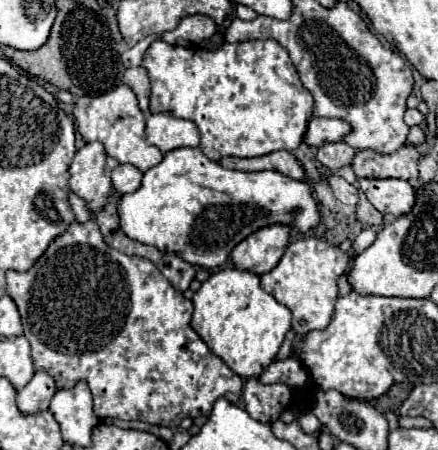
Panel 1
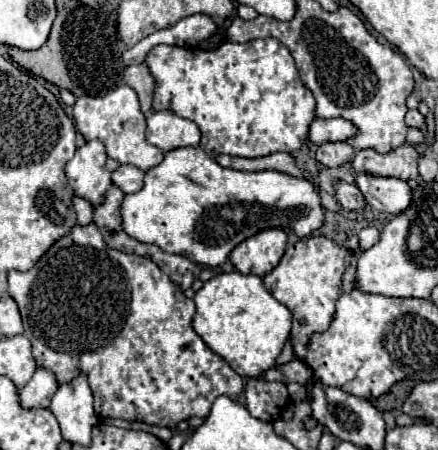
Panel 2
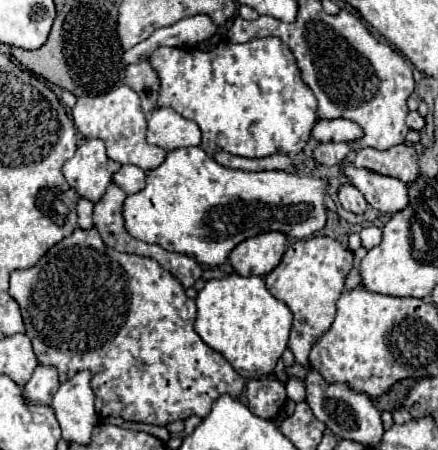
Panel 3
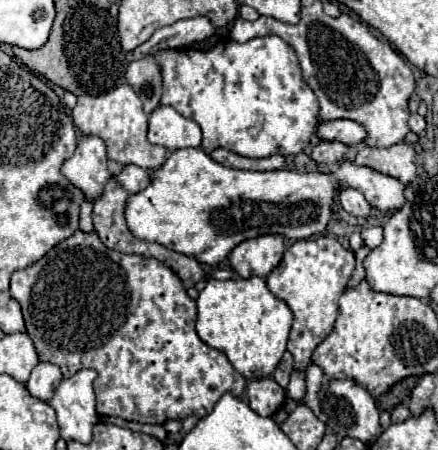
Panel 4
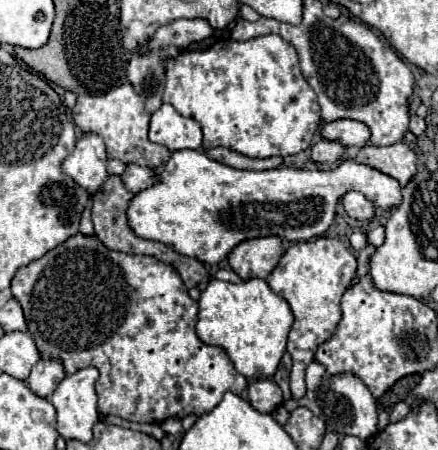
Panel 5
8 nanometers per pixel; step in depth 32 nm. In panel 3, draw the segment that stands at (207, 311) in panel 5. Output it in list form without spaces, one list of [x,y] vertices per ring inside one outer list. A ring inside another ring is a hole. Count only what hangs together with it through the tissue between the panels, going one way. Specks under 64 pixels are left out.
[[[232,274],[222,280],[208,280],[206,286],[196,296],[196,306],[198,306],[198,314],[196,314],[194,330],[210,348],[222,354],[240,376],[244,376],[246,380],[252,380],[252,378],[264,378],[274,372],[274,366],[280,360],[288,342],[288,334],[292,328],[292,312],[282,300],[274,298],[268,292],[260,276],[242,278]]]

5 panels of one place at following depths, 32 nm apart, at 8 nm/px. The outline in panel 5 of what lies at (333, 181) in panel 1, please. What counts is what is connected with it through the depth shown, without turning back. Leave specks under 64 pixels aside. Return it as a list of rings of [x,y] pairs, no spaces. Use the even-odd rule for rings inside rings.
[[[348,192],[342,198],[342,206],[346,208],[346,214],[354,220],[370,222],[374,218],[374,204],[360,192]]]

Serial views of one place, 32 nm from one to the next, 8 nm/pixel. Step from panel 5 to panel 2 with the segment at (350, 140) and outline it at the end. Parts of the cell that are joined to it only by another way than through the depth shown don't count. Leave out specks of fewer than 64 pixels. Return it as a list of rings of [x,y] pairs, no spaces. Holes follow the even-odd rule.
[[[316,118],[312,122],[312,128],[308,132],[308,138],[314,144],[324,144],[324,142],[340,142],[354,138],[358,134],[358,128],[344,118],[332,118],[332,120],[322,120]]]

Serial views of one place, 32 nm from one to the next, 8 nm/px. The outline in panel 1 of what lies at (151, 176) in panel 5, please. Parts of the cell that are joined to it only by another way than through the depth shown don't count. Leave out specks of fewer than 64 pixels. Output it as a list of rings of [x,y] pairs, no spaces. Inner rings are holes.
[[[122,164],[116,170],[112,170],[112,186],[122,192],[136,192],[142,184],[142,172],[138,168],[134,168],[132,164]]]

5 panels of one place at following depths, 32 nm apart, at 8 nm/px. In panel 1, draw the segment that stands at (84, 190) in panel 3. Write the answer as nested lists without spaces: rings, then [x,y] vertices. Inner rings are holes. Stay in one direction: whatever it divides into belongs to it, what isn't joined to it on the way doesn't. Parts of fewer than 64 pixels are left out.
[[[100,142],[84,144],[70,168],[70,188],[76,196],[80,196],[92,212],[104,208],[108,192],[112,188],[110,170],[106,168],[106,152]]]

